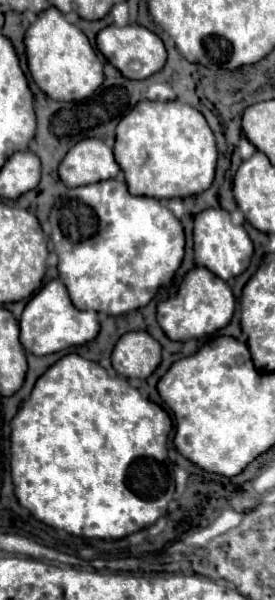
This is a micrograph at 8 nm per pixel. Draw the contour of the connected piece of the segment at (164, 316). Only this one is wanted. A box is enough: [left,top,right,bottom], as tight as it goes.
[156,266,236,342]

